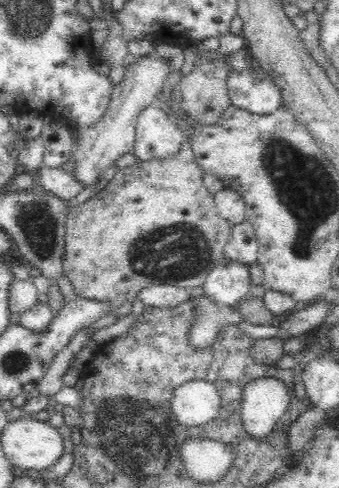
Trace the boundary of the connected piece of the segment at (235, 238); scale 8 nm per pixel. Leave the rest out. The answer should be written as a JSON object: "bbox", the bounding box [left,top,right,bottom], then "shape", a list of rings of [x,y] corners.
{"bbox":[225,219,259,265],"shape":[[[244,219],[231,227],[232,230],[225,246],[225,258],[247,265],[257,262],[259,242],[253,224]]]}

